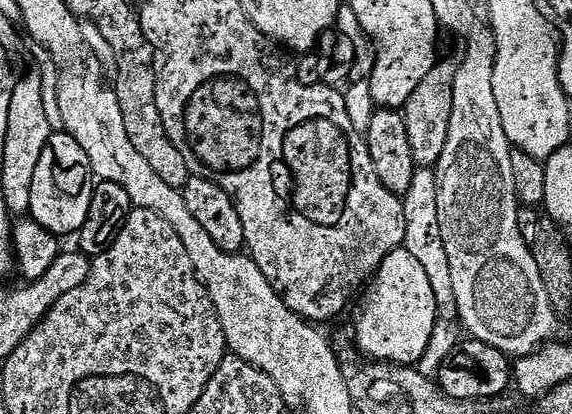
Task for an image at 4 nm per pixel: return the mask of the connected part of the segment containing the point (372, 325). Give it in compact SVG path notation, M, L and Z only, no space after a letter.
M403 248L391 252L361 291L357 302L352 342L366 358L375 362L420 363L439 321L436 296L419 260Z

